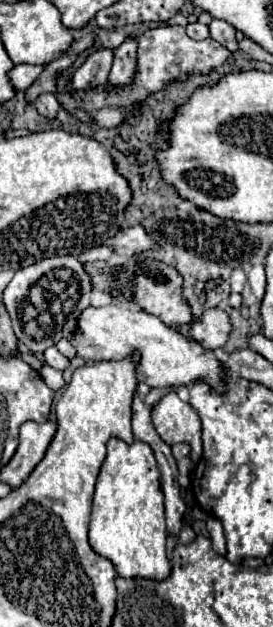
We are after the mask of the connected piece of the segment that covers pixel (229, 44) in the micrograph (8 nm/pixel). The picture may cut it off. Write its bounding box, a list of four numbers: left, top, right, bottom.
[209,19,239,51]

